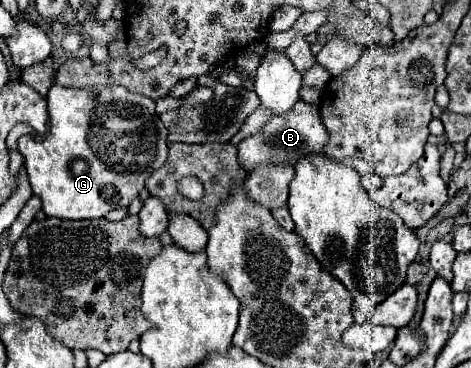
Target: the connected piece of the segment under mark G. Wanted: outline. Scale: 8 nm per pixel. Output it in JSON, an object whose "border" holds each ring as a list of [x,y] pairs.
{"border":[[[52,84],[46,100],[48,100],[50,128],[48,128],[48,134],[44,136],[44,140],[34,140],[34,136],[20,136],[20,140],[18,140],[20,154],[26,160],[26,168],[28,168],[28,178],[30,178],[32,192],[42,200],[42,210],[46,212],[46,216],[56,216],[56,218],[66,218],[66,220],[104,218],[110,210],[120,208],[120,206],[128,206],[132,202],[132,198],[138,196],[144,190],[144,180],[166,162],[166,154],[168,154],[168,130],[164,130],[164,124],[160,122],[160,118],[156,114],[154,100],[150,100],[150,98],[146,98],[142,94],[134,94],[134,92],[130,92],[130,90],[122,88],[122,86],[100,86],[100,88],[78,90],[78,88],[66,88],[66,86],[60,86],[60,84]]]}

